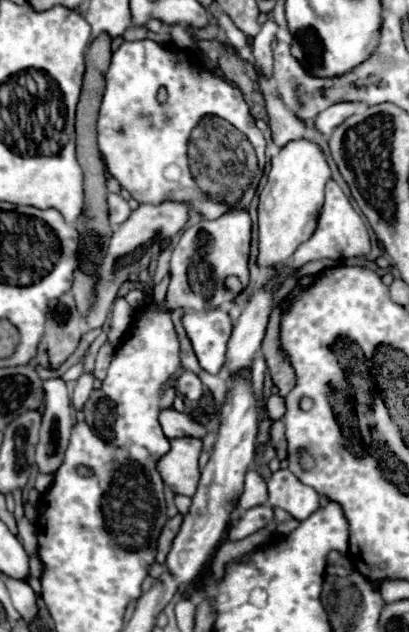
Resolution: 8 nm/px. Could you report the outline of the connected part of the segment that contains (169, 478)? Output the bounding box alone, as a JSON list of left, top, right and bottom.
[158,438,202,496]

